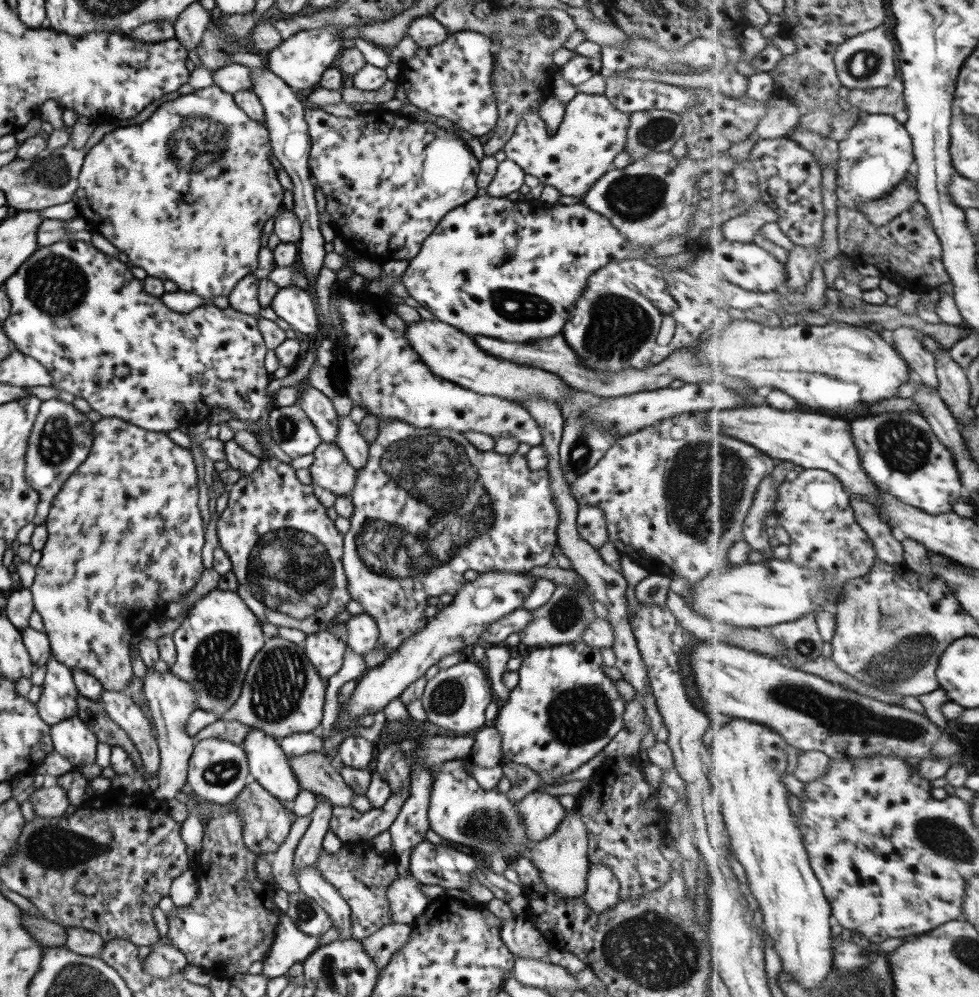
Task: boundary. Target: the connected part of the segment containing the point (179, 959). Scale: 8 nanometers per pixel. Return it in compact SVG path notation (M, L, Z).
M158 943L148 951L150 954L145 956L142 967L148 975L158 979L168 979L170 975L183 971L189 964L180 950L168 944L160 946Z

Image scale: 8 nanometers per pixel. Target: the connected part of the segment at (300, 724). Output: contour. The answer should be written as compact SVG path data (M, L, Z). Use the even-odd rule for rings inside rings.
M280 636L265 639L264 646L256 653L250 663L242 683L238 700L223 714L224 720L237 720L242 724L253 726L265 736L282 739L296 732L315 732L320 728L326 692L324 680L306 656L302 644L296 645Z

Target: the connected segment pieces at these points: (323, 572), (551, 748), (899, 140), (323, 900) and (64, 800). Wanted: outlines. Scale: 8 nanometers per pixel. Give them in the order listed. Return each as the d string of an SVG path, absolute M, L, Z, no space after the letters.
M272 457L262 460L260 466L254 470L254 473L242 476L236 484L230 485L229 488L228 507L219 514L216 532L220 548L226 551L227 556L231 560L231 571L235 574L238 581L237 594L262 624L268 623L278 627L298 628L298 630L302 630L307 635L328 630L328 626L333 622L334 616L346 610L346 605L350 602L350 594L348 594L348 579L343 567L343 534L338 532L335 522L327 514L327 509L314 495L313 486L302 484L290 464L284 464L284 462Z
M582 640L552 647L537 647L534 651L528 651L524 655L518 671L518 684L510 691L508 700L504 704L500 704L499 713L493 722L494 726L498 729L498 734L502 737L502 756L505 756L508 760L512 760L512 762L516 762L516 764L532 768L540 777L541 784L554 785L558 784L558 778L562 778L566 774L572 774L574 770L580 768L582 764L586 764L588 760L594 758L598 752L608 746L614 739L614 736L616 736L616 733L622 728L626 701L618 694L614 680L610 679L602 671L603 666L604 663L602 662L602 655L600 655L600 648L588 646Z
M888 113L868 114L852 128L849 138L841 142L838 168L841 207L859 210L862 203L891 195L915 170L916 162L915 138L907 126Z
M315 864L303 868L297 875L297 881L301 892L312 897L331 916L333 927L340 934L338 940L353 940L350 907L336 887L321 876Z
M60 785L49 788L42 786L33 791L29 799L32 810L42 818L63 816L70 805L66 791Z

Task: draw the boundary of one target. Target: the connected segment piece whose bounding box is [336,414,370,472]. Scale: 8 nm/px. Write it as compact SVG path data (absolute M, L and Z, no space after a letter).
M348 414L337 417L339 418L339 425L336 444L350 462L350 465L358 472L366 467L370 444L364 440L357 424L352 421Z

